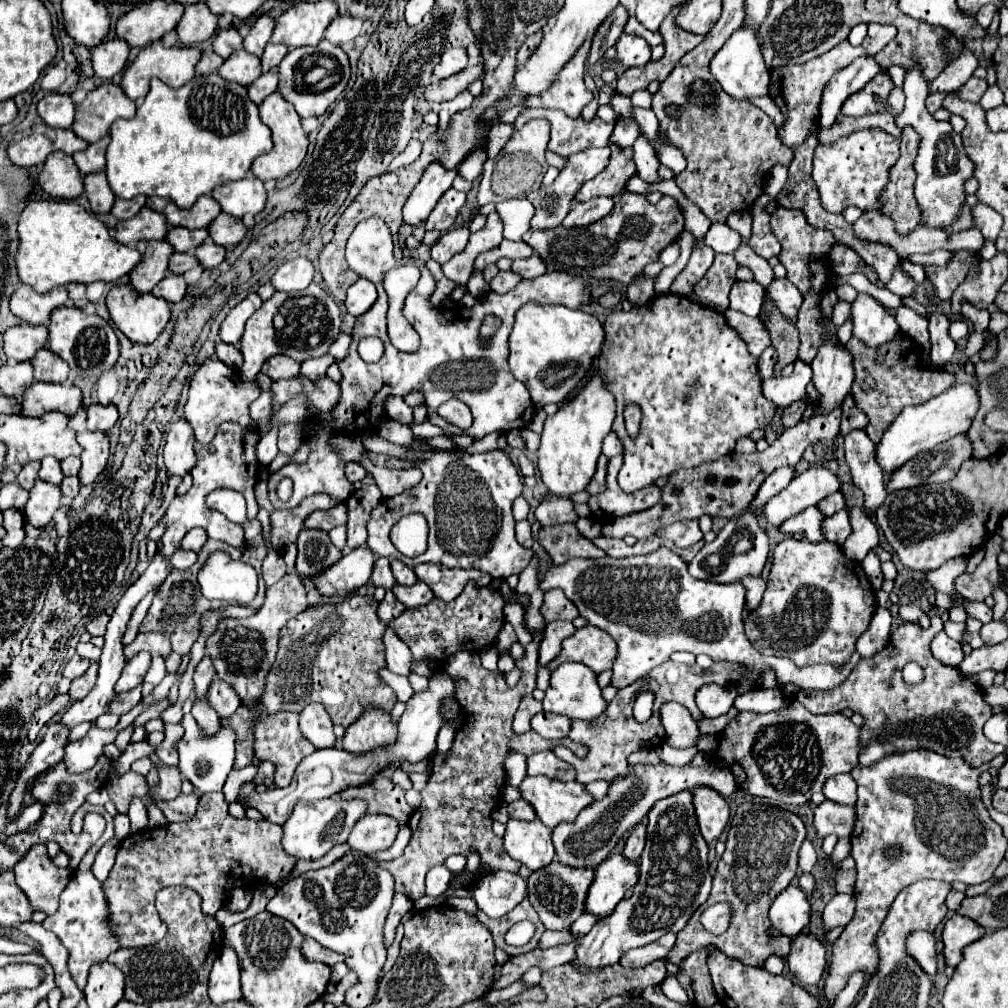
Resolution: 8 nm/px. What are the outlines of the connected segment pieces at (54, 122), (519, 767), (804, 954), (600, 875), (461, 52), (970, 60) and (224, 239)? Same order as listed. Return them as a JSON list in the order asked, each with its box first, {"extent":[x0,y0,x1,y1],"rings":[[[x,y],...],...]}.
[{"extent":[37,94,75,128],"rings":[[[47,94],[39,100],[37,112],[51,128],[71,128],[75,118],[75,102],[69,94]]]},{"extent":[505,753,527,786],"rings":[[[509,753],[505,759],[506,783],[519,786],[527,776],[526,758],[520,753]]]},{"extent":[787,934,827,986],"rings":[[[801,934],[801,936],[793,938],[791,944],[793,946],[787,956],[791,974],[795,974],[803,986],[817,984],[825,970],[825,964],[827,964],[825,962],[825,946],[809,934]]]},{"extent":[585,854,639,918],"rings":[[[611,854],[597,870],[585,902],[587,912],[605,918],[621,902],[623,894],[639,880],[639,864],[625,860],[621,854]]]},{"extent":[433,48,467,80],"rings":[[[451,48],[441,56],[441,60],[435,66],[433,74],[435,74],[435,78],[443,80],[443,78],[449,78],[449,76],[465,70],[465,68],[467,68],[467,52],[465,52],[465,48]]]},{"extent":[929,50,979,92],"rings":[[[961,50],[961,54],[929,84],[931,92],[947,92],[961,88],[973,74],[973,70],[979,66],[979,60],[969,52]]]},{"extent":[207,212,247,248],"rings":[[[221,212],[213,224],[207,228],[209,230],[209,236],[213,238],[215,244],[221,244],[225,248],[235,248],[247,234],[247,226],[243,224],[241,218],[233,218],[225,212]]]}]

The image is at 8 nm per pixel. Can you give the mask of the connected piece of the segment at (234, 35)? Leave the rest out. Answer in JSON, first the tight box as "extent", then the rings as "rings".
{"extent":[213,28,243,58],"rings":[[[235,28],[219,30],[219,34],[213,38],[213,50],[215,50],[215,54],[219,54],[223,58],[229,58],[241,46],[243,46],[243,38],[239,36],[239,32]]]}

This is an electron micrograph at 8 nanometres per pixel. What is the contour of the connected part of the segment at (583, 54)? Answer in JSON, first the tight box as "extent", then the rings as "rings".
{"extent":[521,40,593,118],"rings":[[[585,40],[583,48],[577,50],[575,60],[571,60],[569,66],[561,70],[561,76],[557,76],[557,84],[553,84],[553,88],[549,88],[549,92],[543,92],[541,96],[527,97],[521,106],[555,108],[555,110],[563,110],[569,118],[579,118],[583,106],[593,100],[593,94],[585,88],[583,82],[589,48],[591,48],[591,40]]]}

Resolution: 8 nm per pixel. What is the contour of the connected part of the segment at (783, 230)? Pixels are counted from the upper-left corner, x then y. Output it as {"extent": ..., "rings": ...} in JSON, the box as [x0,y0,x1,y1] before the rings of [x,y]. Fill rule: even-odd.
{"extent":[771,208,839,364],"rings":[[[777,208],[777,212],[771,216],[771,230],[777,236],[779,244],[781,244],[781,252],[779,252],[779,262],[787,268],[787,278],[799,288],[799,292],[803,294],[803,304],[799,308],[799,316],[797,316],[797,328],[799,328],[799,338],[801,338],[801,346],[799,346],[799,356],[801,360],[805,360],[807,364],[813,362],[813,358],[817,356],[819,348],[823,346],[823,336],[833,338],[833,342],[837,340],[837,328],[833,322],[825,320],[821,322],[821,296],[825,290],[825,282],[833,282],[833,272],[827,260],[827,254],[839,244],[835,236],[829,230],[821,230],[821,228],[813,228],[803,212],[799,210],[787,210],[787,208]]]}

